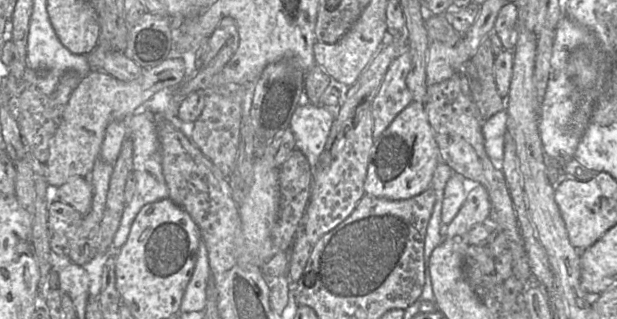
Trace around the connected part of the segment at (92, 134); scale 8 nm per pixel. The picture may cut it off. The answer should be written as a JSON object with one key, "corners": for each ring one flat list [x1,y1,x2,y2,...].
{"corners":[[182,58,167,59,154,67,143,68,139,78,128,82,104,72,91,71,72,93,58,129,49,142,49,158,45,164,48,184,59,187,74,178,88,178,100,157,107,126,140,110,155,93,179,87,184,81,185,63]]}

